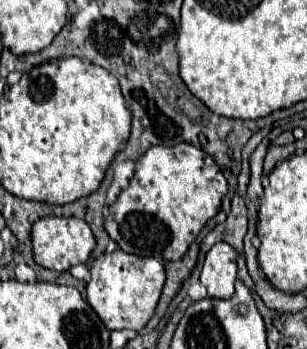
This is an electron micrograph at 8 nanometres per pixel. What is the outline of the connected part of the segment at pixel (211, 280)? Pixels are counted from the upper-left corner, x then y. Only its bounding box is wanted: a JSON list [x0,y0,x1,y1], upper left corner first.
[201,242,237,298]

